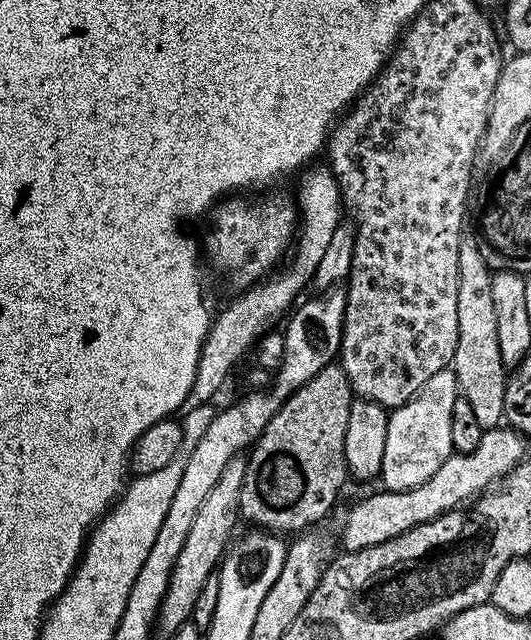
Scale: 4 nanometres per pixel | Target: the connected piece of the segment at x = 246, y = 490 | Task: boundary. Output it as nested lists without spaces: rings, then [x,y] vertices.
[[[332,363],[321,369],[313,379],[301,385],[277,409],[277,413],[265,425],[246,456],[245,481],[241,481],[240,516],[264,532],[284,533],[283,531],[306,532],[309,527],[321,520],[333,507],[337,495],[345,481],[348,482],[347,462],[345,461],[345,430],[349,421],[349,409],[355,394],[345,377],[343,368]]]

